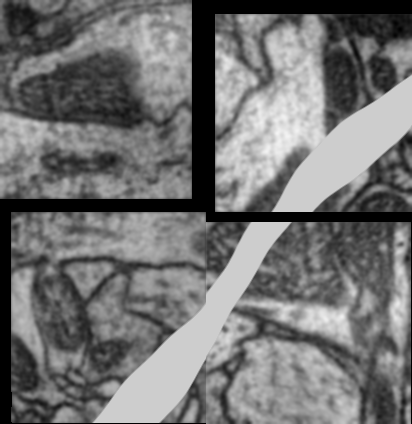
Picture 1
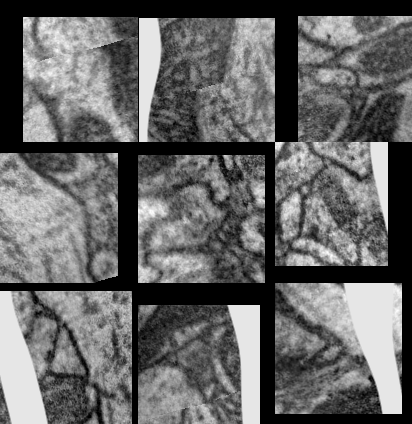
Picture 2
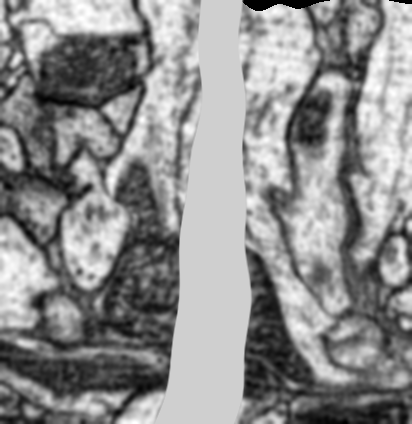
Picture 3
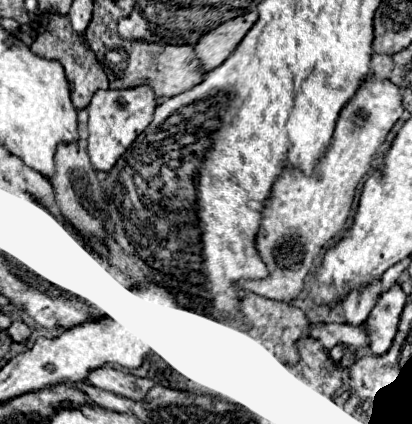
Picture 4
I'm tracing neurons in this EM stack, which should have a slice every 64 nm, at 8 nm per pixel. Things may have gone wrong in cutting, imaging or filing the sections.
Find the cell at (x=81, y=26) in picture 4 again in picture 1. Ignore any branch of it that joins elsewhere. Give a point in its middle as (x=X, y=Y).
(x=192, y=412)

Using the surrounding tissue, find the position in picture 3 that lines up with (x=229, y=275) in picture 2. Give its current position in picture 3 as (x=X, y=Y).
(x=366, y=275)

